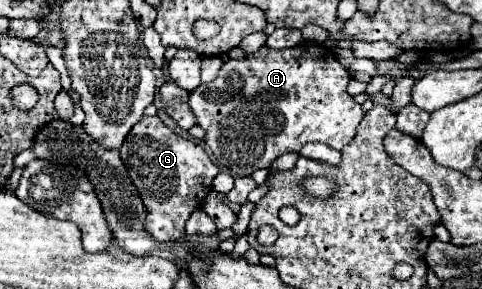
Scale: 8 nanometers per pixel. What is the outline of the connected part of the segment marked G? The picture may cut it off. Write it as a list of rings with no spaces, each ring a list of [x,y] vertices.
[[[154,115],[142,117],[142,121],[134,125],[120,149],[120,159],[144,203],[144,229],[160,243],[182,239],[186,235],[184,223],[204,205],[204,199],[212,191],[212,179],[218,175],[218,167],[210,161],[204,147],[196,141],[178,137]]]

